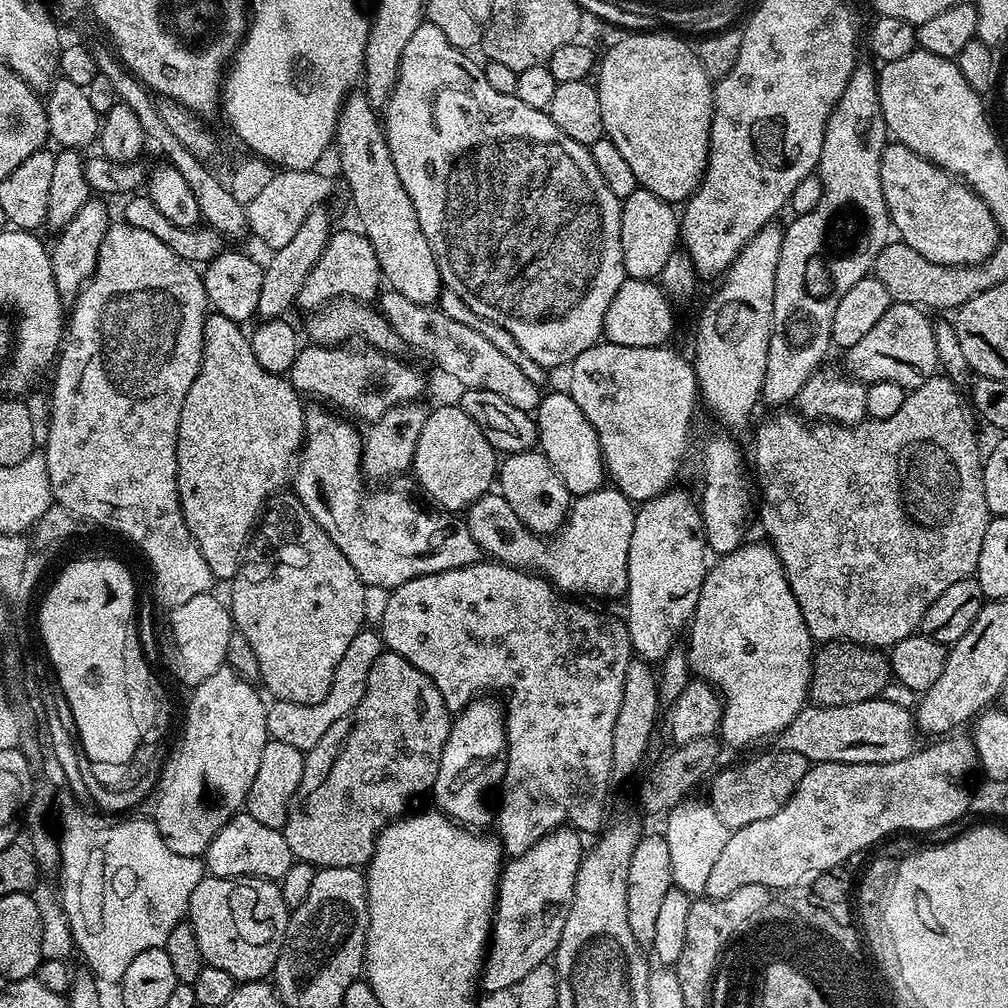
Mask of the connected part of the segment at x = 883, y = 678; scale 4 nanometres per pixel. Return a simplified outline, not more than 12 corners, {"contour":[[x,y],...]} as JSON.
{"contour":[[831,641],[813,655],[809,695],[821,707],[877,699],[885,653]]}

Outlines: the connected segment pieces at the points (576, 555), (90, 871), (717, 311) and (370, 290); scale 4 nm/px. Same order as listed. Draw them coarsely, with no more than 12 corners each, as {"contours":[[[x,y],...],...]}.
{"contours":[[[499,491],[466,509],[481,553],[564,594],[623,597],[634,504],[575,497],[548,539]],[[65,814],[64,912],[101,985],[204,880],[151,819]],[[762,226],[696,320],[699,399],[762,400],[784,228]],[[359,230],[333,231],[296,304],[372,302],[378,254]]]}

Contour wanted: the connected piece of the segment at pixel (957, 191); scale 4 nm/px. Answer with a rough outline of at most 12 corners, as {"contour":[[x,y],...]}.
{"contour":[[885,143],[895,235],[922,258],[977,264],[1002,239],[964,181]]}

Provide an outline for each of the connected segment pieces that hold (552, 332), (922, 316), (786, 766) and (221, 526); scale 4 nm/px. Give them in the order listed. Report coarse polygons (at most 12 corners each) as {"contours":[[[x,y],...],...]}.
{"contours":[[[425,22],[384,136],[443,287],[546,370],[601,343],[622,202]],[[892,303],[854,346],[847,375],[922,386],[938,372],[933,321]],[[771,751],[717,771],[710,803],[729,830],[778,814],[808,773]],[[215,311],[182,402],[176,485],[236,577],[289,483],[306,404]]]}

